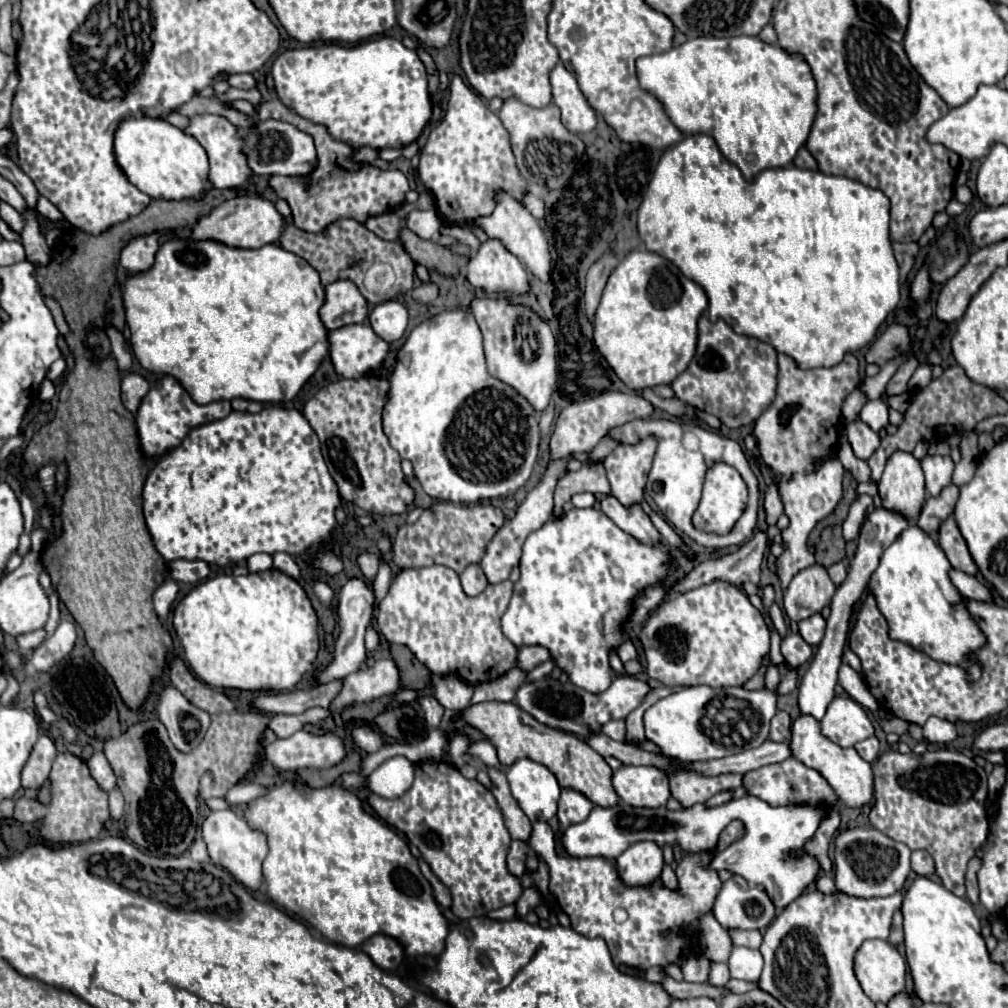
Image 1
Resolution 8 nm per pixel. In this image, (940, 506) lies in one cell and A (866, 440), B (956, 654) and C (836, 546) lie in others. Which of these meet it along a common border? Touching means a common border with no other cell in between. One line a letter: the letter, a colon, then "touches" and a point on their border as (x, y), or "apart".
A: apart
B: touches (924, 531)
C: apart

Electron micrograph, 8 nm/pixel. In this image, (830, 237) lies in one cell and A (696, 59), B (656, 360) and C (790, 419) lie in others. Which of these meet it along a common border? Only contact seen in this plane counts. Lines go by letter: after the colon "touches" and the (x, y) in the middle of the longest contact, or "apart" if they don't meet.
A: touches (731, 161)
B: touches (682, 273)
C: touches (814, 367)

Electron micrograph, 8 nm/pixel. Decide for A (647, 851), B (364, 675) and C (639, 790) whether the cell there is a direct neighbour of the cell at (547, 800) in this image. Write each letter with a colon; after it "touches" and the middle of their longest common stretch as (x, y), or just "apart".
A: apart
B: apart
C: apart

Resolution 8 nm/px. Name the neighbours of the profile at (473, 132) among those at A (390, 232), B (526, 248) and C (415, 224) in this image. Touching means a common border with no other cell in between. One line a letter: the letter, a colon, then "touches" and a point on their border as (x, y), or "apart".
A: apart
B: touches (494, 203)
C: touches (440, 215)

